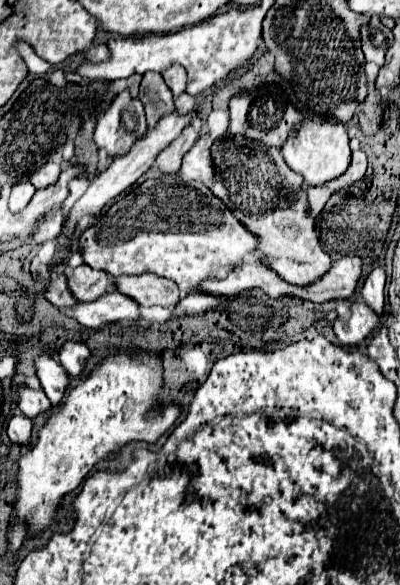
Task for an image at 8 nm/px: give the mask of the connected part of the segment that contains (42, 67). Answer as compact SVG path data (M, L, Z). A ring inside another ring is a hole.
M18 45L18 47L20 47L20 53L22 53L22 55L24 55L24 59L26 59L28 71L30 71L34 77L44 75L44 73L50 69L50 65L48 65L46 61L38 59L38 55L34 55L34 53L30 51L30 47L26 47L26 45Z

